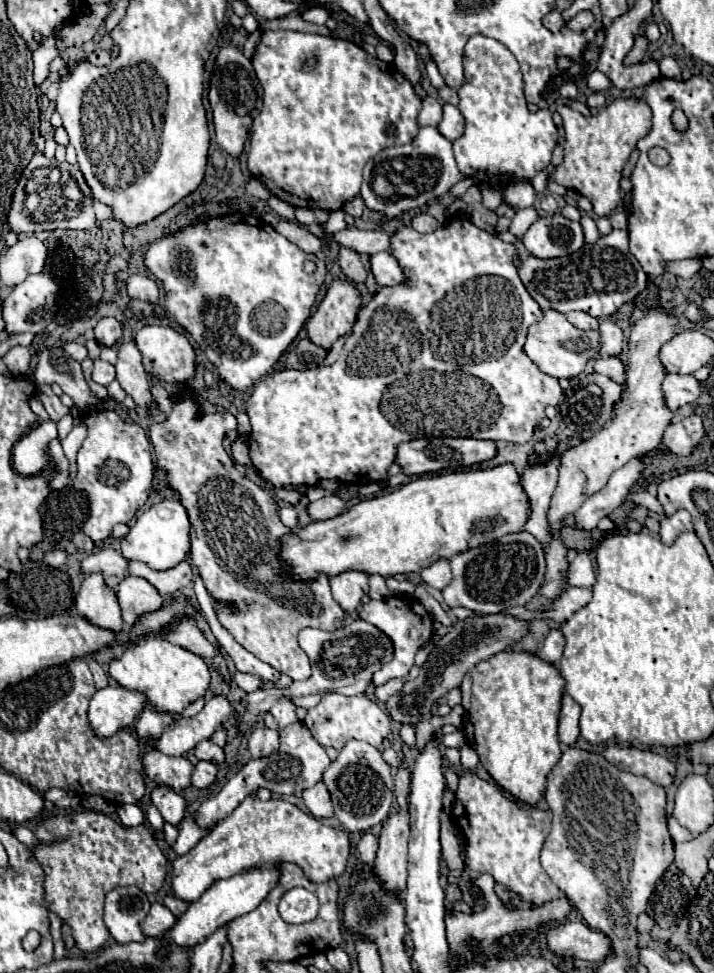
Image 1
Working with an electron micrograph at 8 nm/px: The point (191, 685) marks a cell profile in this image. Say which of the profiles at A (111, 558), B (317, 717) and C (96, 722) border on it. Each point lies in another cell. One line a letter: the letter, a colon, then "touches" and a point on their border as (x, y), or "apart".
A: apart
B: apart
C: touches (135, 691)

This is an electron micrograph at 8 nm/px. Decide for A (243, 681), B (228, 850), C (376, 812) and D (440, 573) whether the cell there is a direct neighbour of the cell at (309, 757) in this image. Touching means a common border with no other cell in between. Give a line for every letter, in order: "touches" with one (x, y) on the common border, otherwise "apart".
A: apart
B: touches (233, 810)
C: touches (325, 770)
D: apart

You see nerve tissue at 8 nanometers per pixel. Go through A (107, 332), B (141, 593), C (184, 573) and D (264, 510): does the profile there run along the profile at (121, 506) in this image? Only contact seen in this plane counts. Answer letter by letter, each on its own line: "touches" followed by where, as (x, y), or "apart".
A: apart
B: apart
C: apart
D: touches (154, 457)

